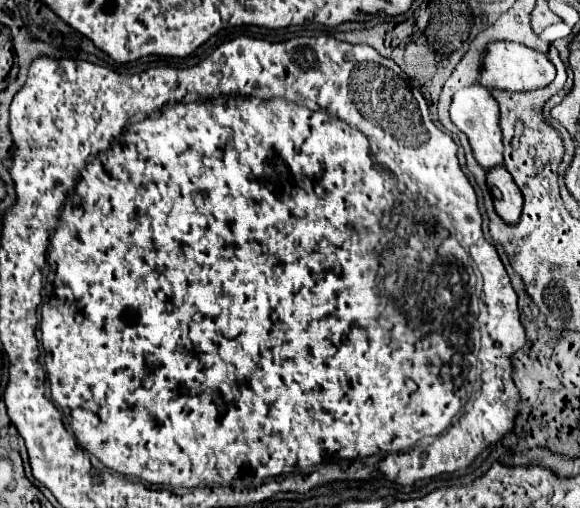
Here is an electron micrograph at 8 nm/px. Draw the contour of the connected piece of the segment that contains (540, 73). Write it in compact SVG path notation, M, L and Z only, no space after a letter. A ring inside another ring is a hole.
M512 41L490 43L480 69L480 85L488 89L506 89L506 91L538 89L552 83L554 77L556 77L556 67L542 51L526 47L522 43L512 43Z

